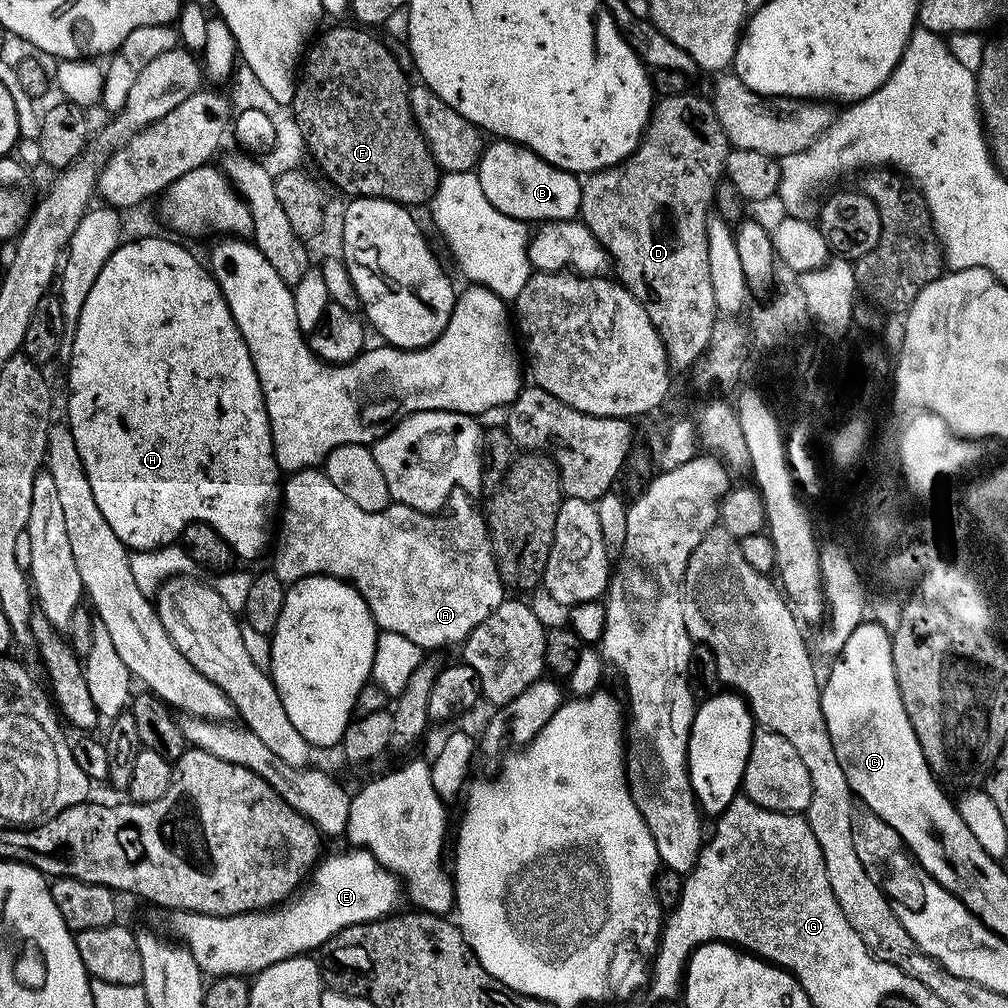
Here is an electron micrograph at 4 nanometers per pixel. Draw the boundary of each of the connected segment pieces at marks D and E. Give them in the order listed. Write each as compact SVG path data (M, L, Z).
M692 90L676 93L673 96L661 96L653 103L652 116L644 128L644 134L640 145L629 154L622 162L618 162L609 168L603 168L600 172L593 172L583 177L580 185L580 211L579 219L598 238L600 245L608 252L608 259L614 265L615 275L619 283L627 288L630 294L646 310L650 322L654 322L654 330L658 330L660 341L664 343L664 349L668 355L669 365L673 369L691 369L701 354L706 350L710 342L710 334L716 329L718 311L716 309L713 283L710 282L710 263L707 254L707 222L710 215L710 201L716 195L716 184L724 176L726 158L730 151L726 131L723 130L721 122L718 120L713 108L713 101L707 95L695 96Z
M348 851L352 852L325 855L313 867L302 891L271 910L239 912L233 916L180 912L176 932L181 936L183 947L192 951L194 962L205 977L252 978L283 959L315 953L344 928L382 920L395 913L400 896L402 900L401 881L385 870L371 852Z

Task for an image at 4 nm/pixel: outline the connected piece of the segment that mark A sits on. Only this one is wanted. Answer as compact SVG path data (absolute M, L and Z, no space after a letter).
M319 467L304 468L301 472L291 473L287 477L288 481L282 484L282 507L278 512L278 524L280 520L280 533L275 533L274 548L276 544L276 553L272 556L271 571L286 586L297 584L302 578L307 576L333 576L339 580L345 580L347 584L358 590L358 594L362 596L366 602L366 606L370 606L370 614L374 618L377 629L385 632L393 632L394 634L402 634L402 638L410 638L410 642L414 642L418 647L425 650L431 648L444 648L447 644L459 645L467 640L468 635L476 629L476 627L486 618L490 618L490 614L495 608L506 598L506 587L499 576L496 569L495 554L491 550L491 538L485 513L480 508L476 509L476 504L467 496L463 490L451 492L448 495L446 510L439 514L430 512L419 512L405 504L389 503L388 507L371 512L370 510L362 510L362 506L357 506L355 502L350 502L350 498L346 498L346 494L342 494L342 490L338 490L338 486L334 486L334 482L330 482L330 478Z

